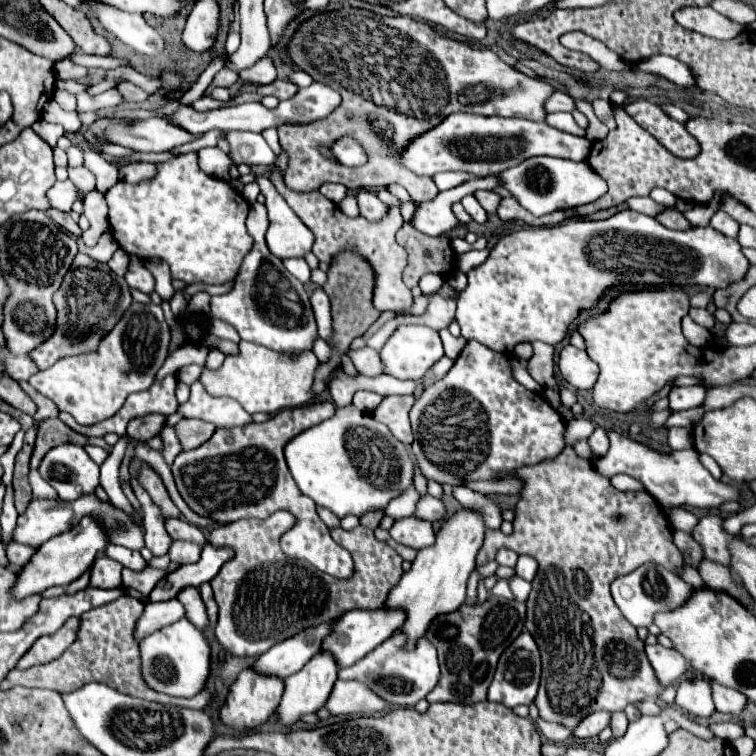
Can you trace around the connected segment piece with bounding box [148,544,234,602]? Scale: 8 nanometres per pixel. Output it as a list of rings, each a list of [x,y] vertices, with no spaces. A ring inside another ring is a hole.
[[[206,544],[200,560],[194,564],[184,564],[170,572],[166,578],[162,578],[162,582],[158,582],[158,586],[148,594],[148,602],[170,600],[176,598],[178,592],[186,586],[198,588],[202,582],[210,582],[218,574],[220,566],[232,558],[232,554],[234,552],[230,548],[214,548]]]

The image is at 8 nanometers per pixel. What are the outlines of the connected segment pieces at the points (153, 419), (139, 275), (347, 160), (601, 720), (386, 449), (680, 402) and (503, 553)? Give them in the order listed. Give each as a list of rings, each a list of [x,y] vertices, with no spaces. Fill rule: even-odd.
[[[146,414],[142,418],[134,418],[128,422],[128,430],[126,434],[134,440],[140,440],[140,442],[146,442],[150,440],[154,434],[158,434],[162,430],[166,422],[166,416],[160,416],[160,414]]]
[[[130,256],[130,266],[128,266],[128,272],[126,272],[124,278],[130,284],[130,288],[138,288],[138,290],[142,290],[146,294],[154,290],[154,278],[146,270],[146,266],[144,266],[144,262],[140,258]]]
[[[340,138],[332,146],[334,156],[344,166],[364,166],[366,164],[366,150],[362,150],[362,144],[354,142],[354,138]]]
[[[594,712],[590,716],[586,716],[576,730],[572,732],[576,738],[594,738],[598,736],[606,726],[610,724],[610,714],[608,712]]]
[[[352,404],[338,408],[332,418],[292,438],[284,448],[284,456],[300,492],[338,518],[348,514],[360,518],[366,512],[384,510],[414,480],[414,462],[406,446],[386,426]]]
[[[694,384],[694,386],[680,386],[680,388],[674,388],[668,396],[670,404],[670,412],[680,412],[680,410],[688,410],[688,408],[694,408],[694,406],[700,406],[706,398],[706,388],[700,386],[700,384]]]
[[[502,548],[502,550],[498,550],[498,554],[496,554],[496,562],[498,562],[500,566],[516,566],[516,560],[518,560],[518,554],[516,554],[514,550]]]

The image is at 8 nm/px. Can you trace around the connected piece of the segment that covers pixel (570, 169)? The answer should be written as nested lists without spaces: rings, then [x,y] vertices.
[[[534,156],[520,162],[514,168],[508,168],[500,174],[504,188],[512,192],[512,196],[532,214],[544,216],[556,210],[574,208],[580,204],[594,202],[606,192],[606,182],[592,172],[586,162],[572,162],[552,156]]]

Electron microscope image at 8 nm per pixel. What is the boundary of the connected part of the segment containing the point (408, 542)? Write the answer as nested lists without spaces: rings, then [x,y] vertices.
[[[408,516],[408,518],[400,518],[392,524],[390,528],[390,536],[404,544],[404,546],[410,546],[414,550],[422,550],[422,548],[428,548],[436,542],[436,532],[434,532],[434,526],[422,518],[416,518],[416,516]]]

